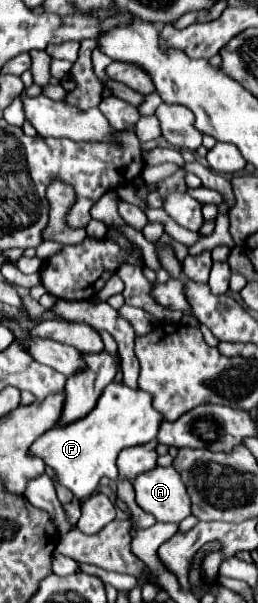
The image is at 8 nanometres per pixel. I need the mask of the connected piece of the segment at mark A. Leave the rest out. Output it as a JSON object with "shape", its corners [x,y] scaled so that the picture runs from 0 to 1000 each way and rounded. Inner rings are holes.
{"shape":[[[597,774],[519,801],[527,834],[620,867],[698,867],[744,851],[736,824],[674,774]]]}

